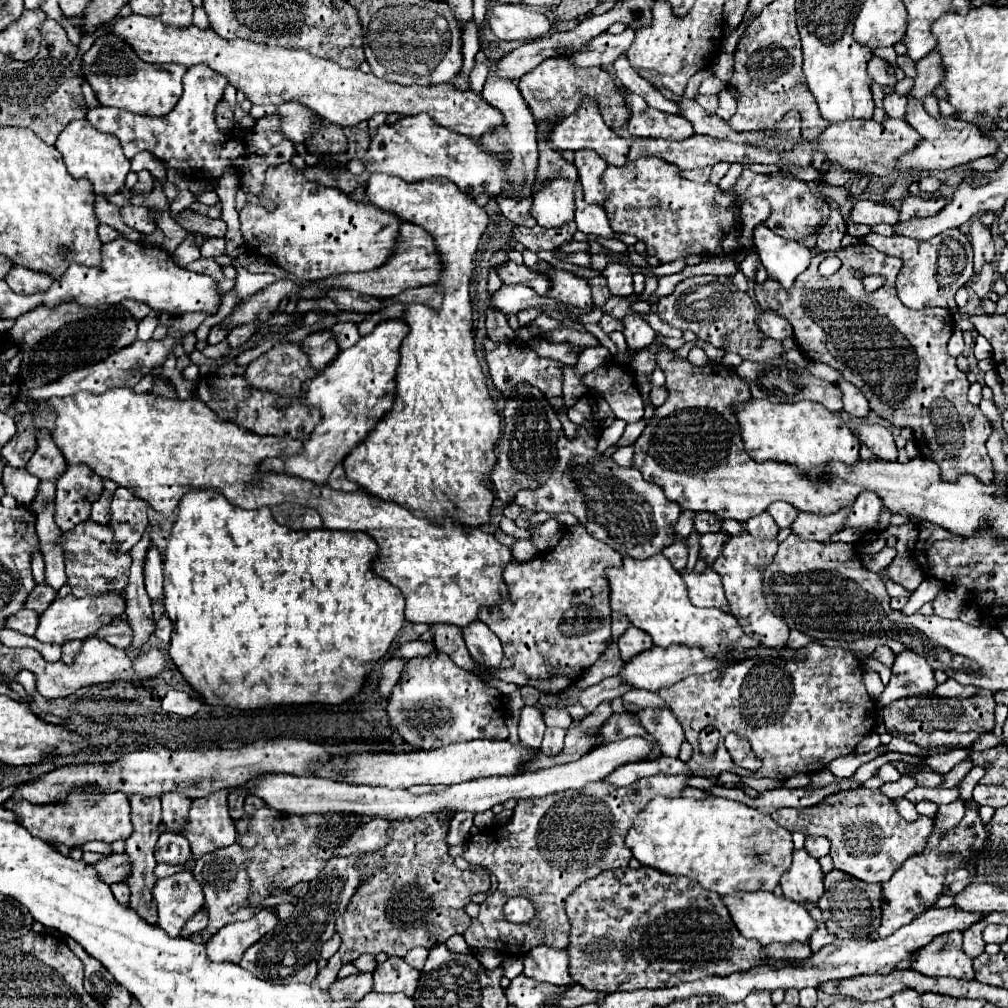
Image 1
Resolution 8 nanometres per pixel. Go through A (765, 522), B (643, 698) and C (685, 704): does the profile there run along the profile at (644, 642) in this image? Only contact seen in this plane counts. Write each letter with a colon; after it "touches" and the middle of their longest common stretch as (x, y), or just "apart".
A: apart
B: apart
C: apart

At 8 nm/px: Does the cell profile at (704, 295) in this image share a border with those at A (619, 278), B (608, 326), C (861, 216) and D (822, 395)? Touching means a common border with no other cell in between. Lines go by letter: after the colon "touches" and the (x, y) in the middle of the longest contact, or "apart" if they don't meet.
A: apart
B: apart
C: apart
D: touches (771, 358)

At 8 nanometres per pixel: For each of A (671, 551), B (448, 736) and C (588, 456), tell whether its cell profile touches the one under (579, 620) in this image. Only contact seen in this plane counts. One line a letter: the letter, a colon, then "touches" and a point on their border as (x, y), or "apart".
A: apart
B: touches (453, 661)
C: touches (600, 539)

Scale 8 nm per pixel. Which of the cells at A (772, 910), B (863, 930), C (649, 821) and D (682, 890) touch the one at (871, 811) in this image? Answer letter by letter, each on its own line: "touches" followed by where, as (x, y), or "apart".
A: apart
B: touches (856, 877)
C: touches (779, 824)
D: apart

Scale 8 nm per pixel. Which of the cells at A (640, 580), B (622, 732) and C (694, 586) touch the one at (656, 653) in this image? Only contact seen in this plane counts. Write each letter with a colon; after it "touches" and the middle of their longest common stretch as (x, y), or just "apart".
A: touches (694, 646)
B: apart
C: apart

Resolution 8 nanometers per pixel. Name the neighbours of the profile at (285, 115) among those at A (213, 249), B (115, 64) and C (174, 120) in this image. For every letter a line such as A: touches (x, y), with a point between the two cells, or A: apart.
A: apart
B: apart
C: touches (280, 131)

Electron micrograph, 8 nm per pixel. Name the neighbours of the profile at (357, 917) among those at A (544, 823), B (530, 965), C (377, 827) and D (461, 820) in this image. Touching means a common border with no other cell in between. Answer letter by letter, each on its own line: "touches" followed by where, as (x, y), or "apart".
A: touches (467, 927)
B: apart
C: touches (386, 843)
D: touches (447, 834)

